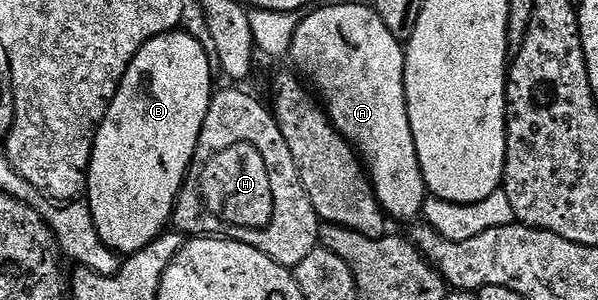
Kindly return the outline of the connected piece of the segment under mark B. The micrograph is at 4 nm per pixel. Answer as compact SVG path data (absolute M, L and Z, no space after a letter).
M176 30L161 34L157 38L145 42L145 46L141 46L141 50L137 50L133 62L125 70L123 80L119 84L117 94L113 98L101 126L95 132L95 145L91 151L91 161L87 167L85 199L91 207L93 222L97 226L97 234L101 234L101 242L105 242L105 246L109 246L117 254L130 254L141 250L145 246L149 246L149 242L153 242L158 236L162 236L164 232L168 231L175 215L175 205L179 199L179 191L183 188L187 171L193 162L193 154L197 150L197 142L201 138L201 126L209 114L209 106L213 95L213 87L211 88L211 64L213 66L213 60L210 55L207 57L207 52L203 49L203 44L197 37L190 36L189 33L183 31Z

